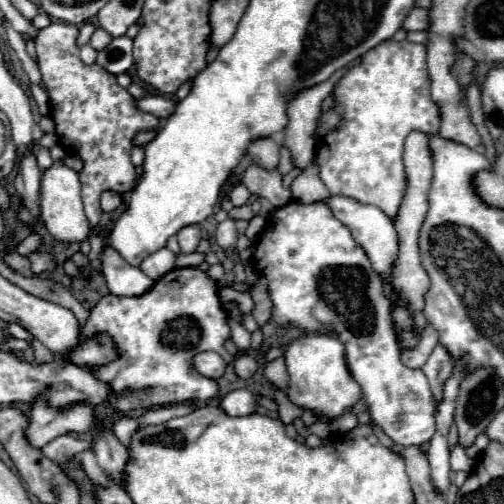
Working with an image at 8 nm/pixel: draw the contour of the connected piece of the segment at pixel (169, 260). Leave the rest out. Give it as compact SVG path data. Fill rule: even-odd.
M163 247L141 263L141 271L145 271L145 275L149 275L153 281L157 281L161 275L175 269L175 257L177 257L175 253L171 253L167 247Z

